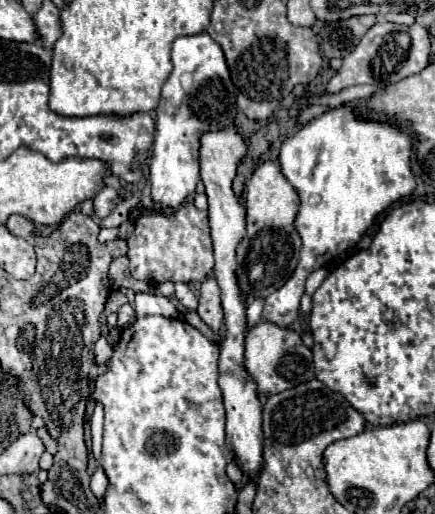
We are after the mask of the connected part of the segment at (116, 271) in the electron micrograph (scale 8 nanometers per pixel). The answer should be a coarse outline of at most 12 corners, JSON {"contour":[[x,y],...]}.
{"contour":[[128,257],[112,261],[110,283],[114,289],[150,293],[146,281],[128,273]]}

